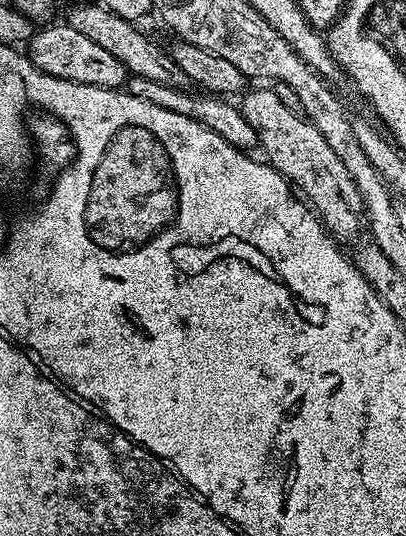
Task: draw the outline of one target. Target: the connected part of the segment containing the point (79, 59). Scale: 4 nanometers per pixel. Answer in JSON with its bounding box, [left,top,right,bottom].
[26,25,130,89]

